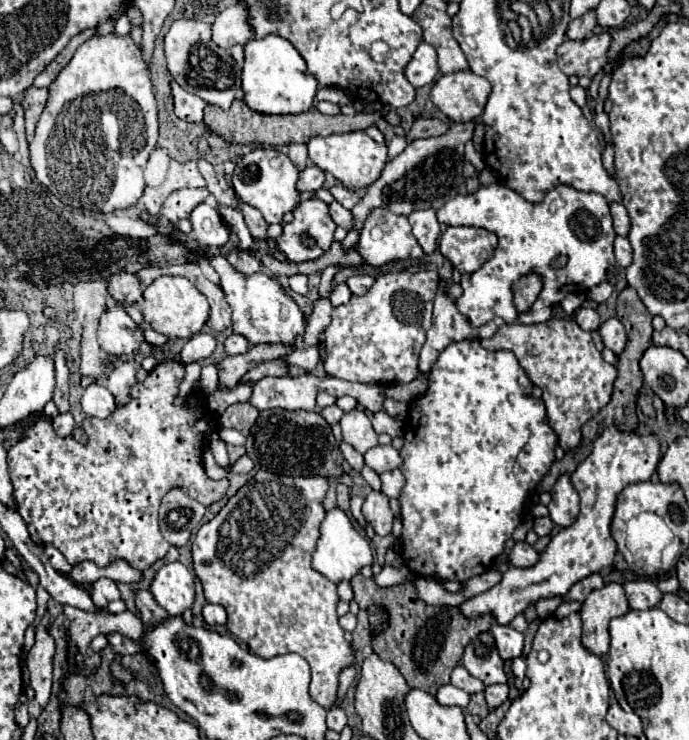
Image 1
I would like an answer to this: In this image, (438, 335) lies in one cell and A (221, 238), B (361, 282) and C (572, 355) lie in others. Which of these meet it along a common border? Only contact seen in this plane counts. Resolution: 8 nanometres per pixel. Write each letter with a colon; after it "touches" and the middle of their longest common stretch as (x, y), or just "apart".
A: apart
B: apart
C: touches (484, 336)

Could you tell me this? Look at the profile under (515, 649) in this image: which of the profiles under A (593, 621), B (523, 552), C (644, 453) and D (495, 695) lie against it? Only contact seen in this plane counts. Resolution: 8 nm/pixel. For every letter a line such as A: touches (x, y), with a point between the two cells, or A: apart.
A: apart
B: apart
C: touches (500, 623)
D: apart

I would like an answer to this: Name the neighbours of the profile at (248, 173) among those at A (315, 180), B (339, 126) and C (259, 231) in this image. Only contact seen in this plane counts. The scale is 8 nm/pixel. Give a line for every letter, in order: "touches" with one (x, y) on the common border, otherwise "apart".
A: touches (297, 182)
B: touches (268, 144)
C: touches (254, 208)

